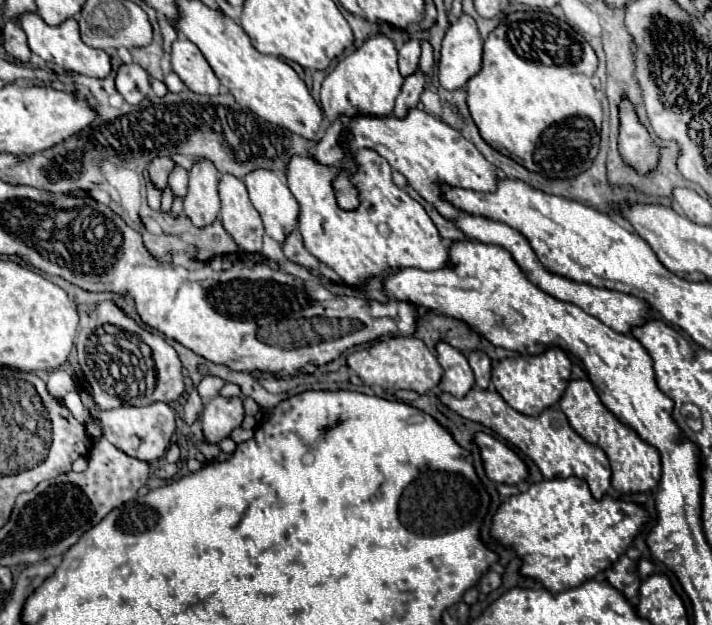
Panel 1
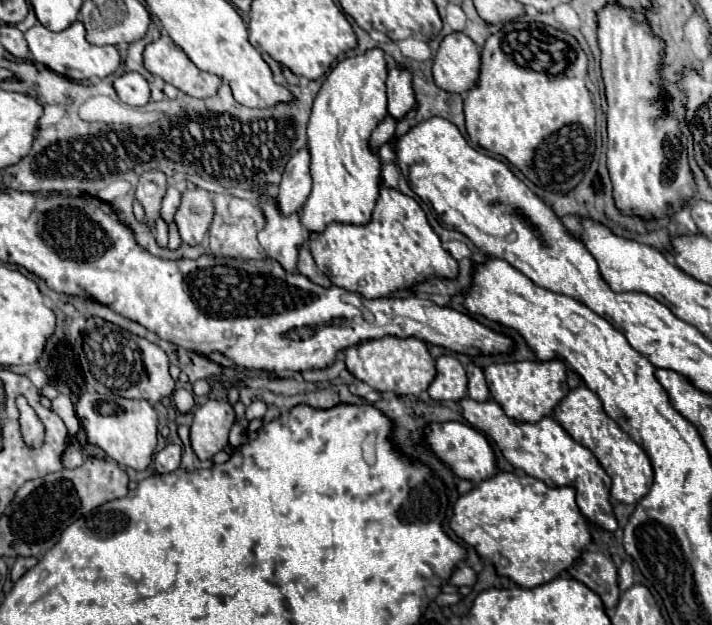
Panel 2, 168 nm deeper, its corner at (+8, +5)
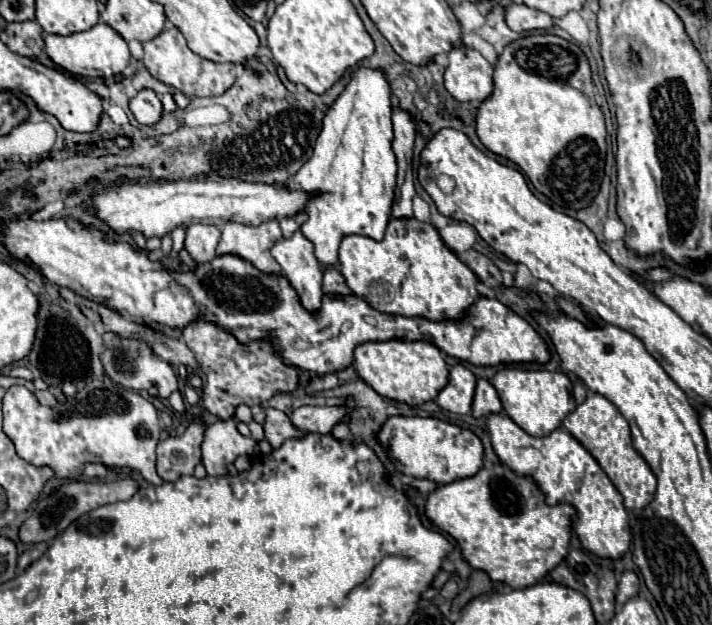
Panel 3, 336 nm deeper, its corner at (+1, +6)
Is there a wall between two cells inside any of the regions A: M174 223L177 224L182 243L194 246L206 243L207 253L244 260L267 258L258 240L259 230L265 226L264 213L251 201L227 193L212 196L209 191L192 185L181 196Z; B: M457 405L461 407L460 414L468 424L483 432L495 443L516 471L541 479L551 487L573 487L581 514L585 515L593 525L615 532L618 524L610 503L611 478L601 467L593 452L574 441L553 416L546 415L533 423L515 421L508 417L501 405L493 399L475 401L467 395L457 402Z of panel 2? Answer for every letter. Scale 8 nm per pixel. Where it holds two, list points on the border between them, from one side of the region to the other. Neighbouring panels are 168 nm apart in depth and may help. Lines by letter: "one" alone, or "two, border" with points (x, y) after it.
A: two, border (212, 196), (211, 201), (214, 212), (207, 229), (206, 243)
B: one

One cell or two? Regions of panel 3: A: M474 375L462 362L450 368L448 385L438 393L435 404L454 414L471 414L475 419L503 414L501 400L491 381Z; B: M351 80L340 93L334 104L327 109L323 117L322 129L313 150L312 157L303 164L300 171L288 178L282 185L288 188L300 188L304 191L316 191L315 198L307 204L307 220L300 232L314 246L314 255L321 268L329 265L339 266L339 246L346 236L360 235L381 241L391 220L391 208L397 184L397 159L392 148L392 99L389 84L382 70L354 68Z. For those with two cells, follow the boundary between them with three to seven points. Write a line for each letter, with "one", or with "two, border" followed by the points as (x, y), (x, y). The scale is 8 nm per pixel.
A: two, border (477, 379), (473, 396), (470, 413)
B: one

